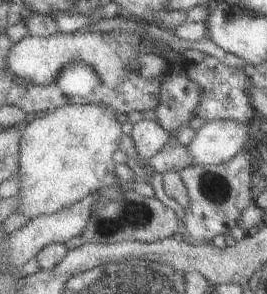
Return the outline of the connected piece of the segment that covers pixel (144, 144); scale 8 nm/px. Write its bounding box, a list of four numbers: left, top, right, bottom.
[131,118,172,162]

